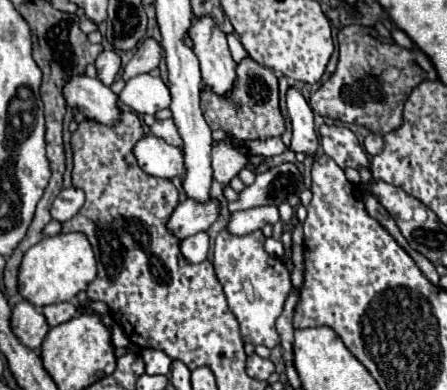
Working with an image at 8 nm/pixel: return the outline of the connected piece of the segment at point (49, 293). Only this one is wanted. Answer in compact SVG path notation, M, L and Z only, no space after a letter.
M73 232L73 234L57 234L51 238L43 238L25 252L19 264L17 292L37 308L43 308L47 304L71 302L81 290L87 290L89 282L95 280L97 276L95 266L97 262L91 244L83 234Z

